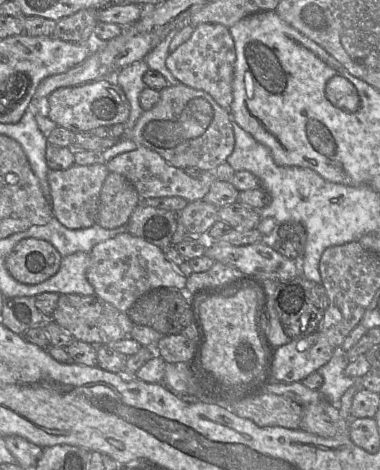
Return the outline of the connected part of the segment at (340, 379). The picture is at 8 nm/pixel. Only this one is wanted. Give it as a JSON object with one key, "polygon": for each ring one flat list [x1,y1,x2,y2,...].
{"polygon":[[339,347,335,348,331,359,318,369,324,379,319,392,324,400,338,409,341,397,356,380,345,375,344,370,348,364,347,352]]}

